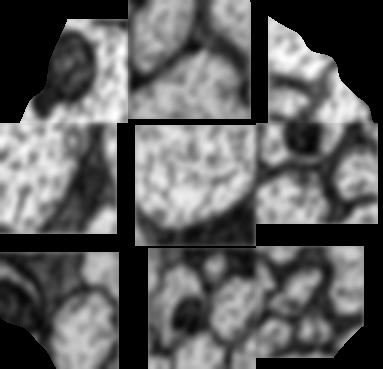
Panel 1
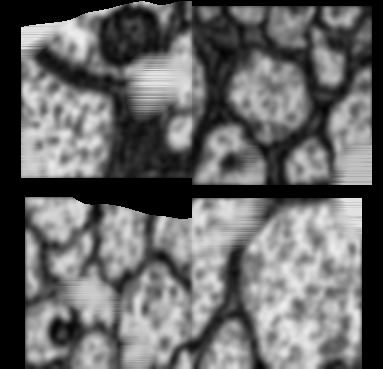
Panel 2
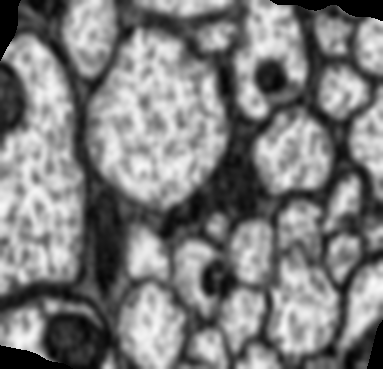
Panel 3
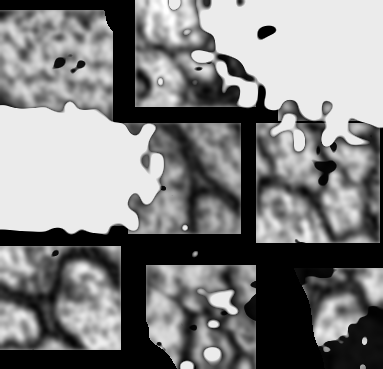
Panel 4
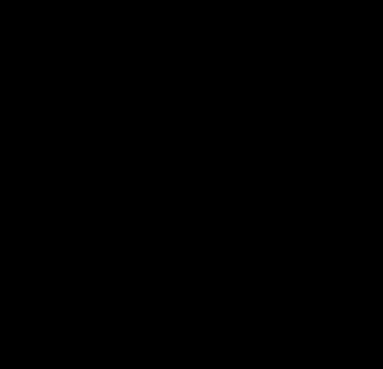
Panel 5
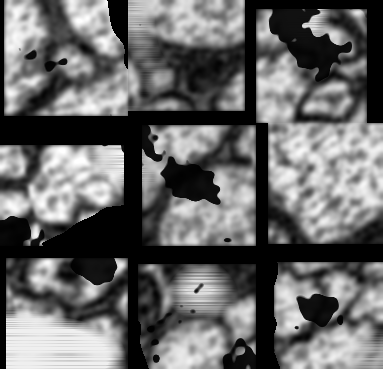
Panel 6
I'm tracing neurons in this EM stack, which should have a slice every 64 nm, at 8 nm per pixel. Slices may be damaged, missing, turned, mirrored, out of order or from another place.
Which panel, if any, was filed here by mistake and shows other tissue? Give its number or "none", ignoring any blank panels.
none

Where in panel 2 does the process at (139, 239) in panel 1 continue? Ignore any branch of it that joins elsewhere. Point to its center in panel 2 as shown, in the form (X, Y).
(183, 132)

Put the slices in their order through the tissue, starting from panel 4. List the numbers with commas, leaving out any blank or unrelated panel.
4, 2, 6, 3, 1

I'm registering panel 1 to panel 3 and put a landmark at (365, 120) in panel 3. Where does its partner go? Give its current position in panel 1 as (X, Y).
(368, 213)

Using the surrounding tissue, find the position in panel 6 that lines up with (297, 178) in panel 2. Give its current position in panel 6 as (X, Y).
(108, 329)

